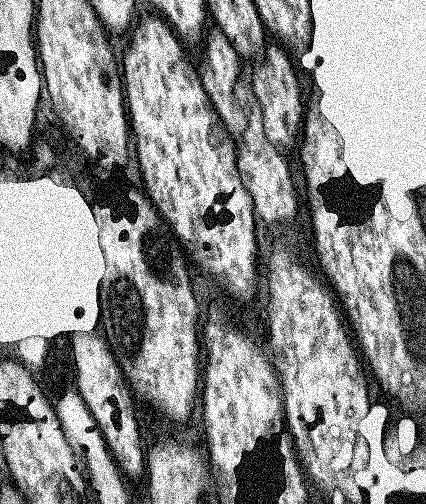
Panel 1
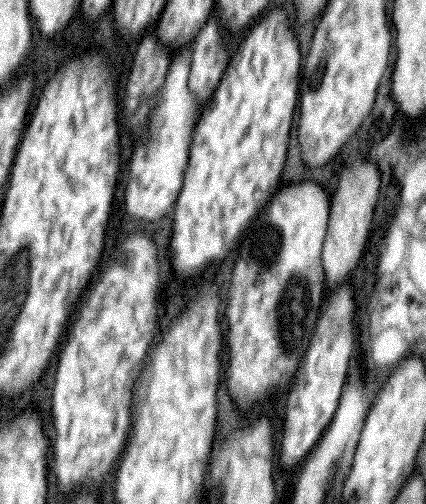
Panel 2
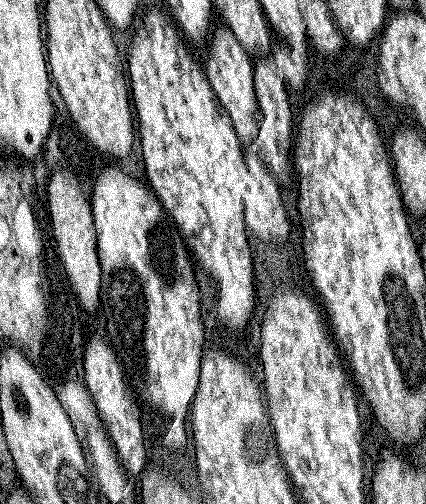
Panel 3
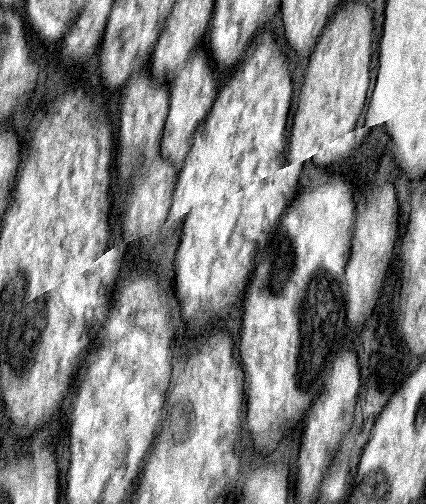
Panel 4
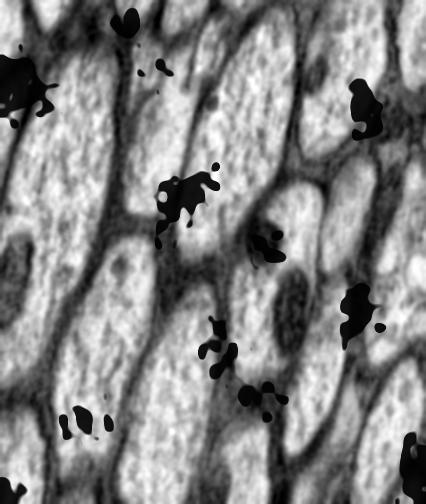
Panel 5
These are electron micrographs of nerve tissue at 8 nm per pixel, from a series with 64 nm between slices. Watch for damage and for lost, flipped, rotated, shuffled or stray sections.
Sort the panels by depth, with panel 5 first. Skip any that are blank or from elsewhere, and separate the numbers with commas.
5, 2, 1, 3, 4

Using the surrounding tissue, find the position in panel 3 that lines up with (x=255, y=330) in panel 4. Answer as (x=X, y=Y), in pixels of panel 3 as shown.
(x=187, y=323)

